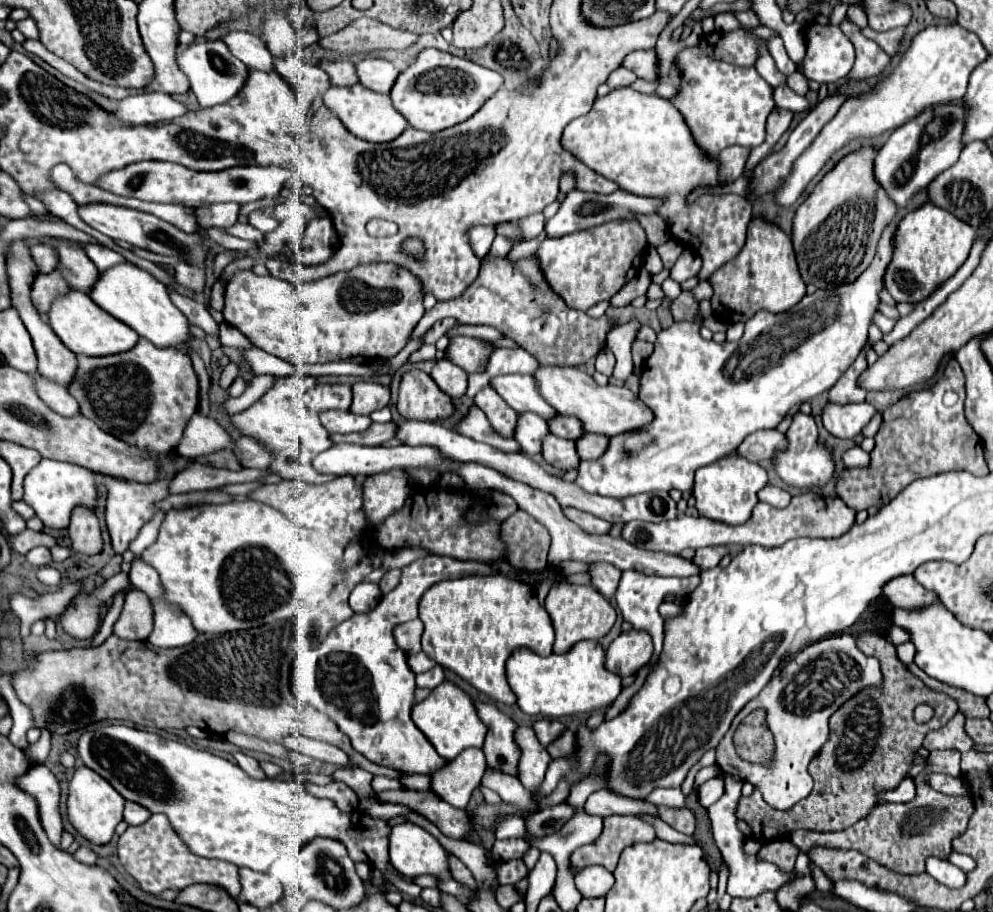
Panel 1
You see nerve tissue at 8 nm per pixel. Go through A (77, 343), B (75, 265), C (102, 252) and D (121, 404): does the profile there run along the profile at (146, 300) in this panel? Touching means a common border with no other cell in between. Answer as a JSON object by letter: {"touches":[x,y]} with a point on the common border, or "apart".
{"A":{"touches":[113,316]},"B":{"touches":[95,284]},"C":{"touches":[113,267]},"D":{"touches":[158,347]}}

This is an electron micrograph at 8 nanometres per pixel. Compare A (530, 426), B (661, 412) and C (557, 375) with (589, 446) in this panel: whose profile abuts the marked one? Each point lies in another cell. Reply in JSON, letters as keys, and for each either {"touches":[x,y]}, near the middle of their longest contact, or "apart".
{"A":"apart","B":{"touches":[598,457]},"C":{"touches":[598,433]}}

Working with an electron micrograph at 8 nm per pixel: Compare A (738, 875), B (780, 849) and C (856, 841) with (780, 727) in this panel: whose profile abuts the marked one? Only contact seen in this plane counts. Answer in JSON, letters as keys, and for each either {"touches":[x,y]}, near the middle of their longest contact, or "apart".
{"A":{"touches":[733,775]},"B":"apart","C":"apart"}

